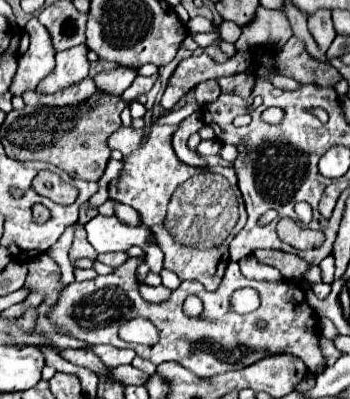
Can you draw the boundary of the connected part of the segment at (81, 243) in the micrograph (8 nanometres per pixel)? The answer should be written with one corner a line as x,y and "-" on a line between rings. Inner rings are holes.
77,228
75,232
75,240
73,240
73,248
69,250
69,258
71,260
79,260
79,258
97,258
97,250
89,244
87,234
83,228

